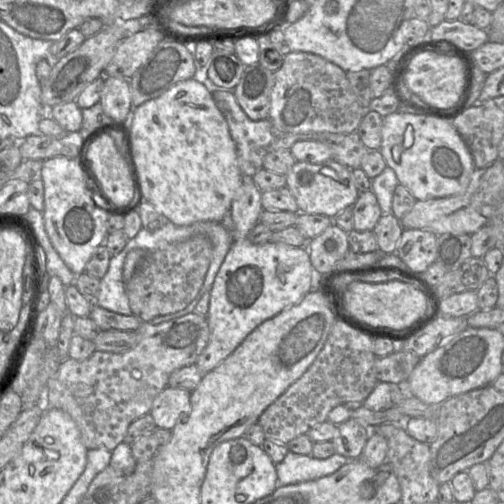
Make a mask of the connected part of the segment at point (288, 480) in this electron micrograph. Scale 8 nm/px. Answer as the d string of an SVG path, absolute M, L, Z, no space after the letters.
M287 452L285 458L275 464L278 485L290 485L315 480L336 472L349 458L334 453L326 459L317 459L310 455Z

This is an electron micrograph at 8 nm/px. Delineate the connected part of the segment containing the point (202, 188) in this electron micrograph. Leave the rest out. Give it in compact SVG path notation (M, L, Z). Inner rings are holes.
M191 78L175 84L159 97L146 101L135 108L132 117L129 118L127 129L132 146L133 160L146 202L152 204L157 212L176 226L189 226L197 222L222 221L225 214L230 210L232 201L243 184L243 175L238 166L235 143L230 135L226 119L215 104L211 85L204 85L196 78Z

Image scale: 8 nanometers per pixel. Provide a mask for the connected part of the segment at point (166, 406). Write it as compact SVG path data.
M166 387L155 397L149 413L157 428L172 430L180 419L190 413L190 405L190 391Z

